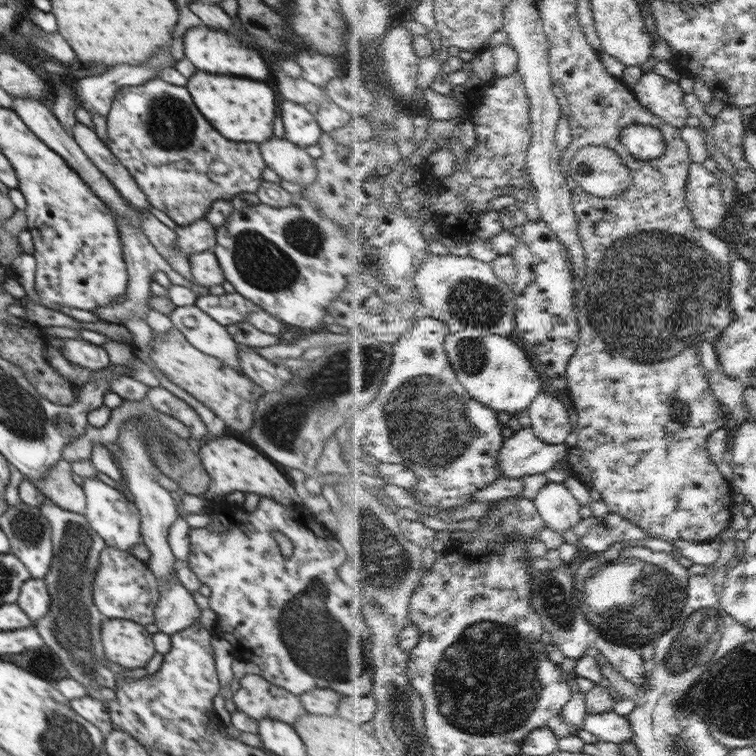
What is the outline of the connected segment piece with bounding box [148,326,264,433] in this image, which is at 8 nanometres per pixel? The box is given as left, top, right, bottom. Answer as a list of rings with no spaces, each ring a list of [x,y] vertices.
[[[174,326],[161,335],[153,331],[152,341],[148,346],[150,346],[149,357],[152,364],[170,382],[174,382],[206,405],[216,417],[221,418],[226,426],[234,431],[247,433],[250,430],[254,424],[253,416],[257,400],[264,393],[259,384],[226,365],[219,358],[204,354],[192,346],[182,332]]]

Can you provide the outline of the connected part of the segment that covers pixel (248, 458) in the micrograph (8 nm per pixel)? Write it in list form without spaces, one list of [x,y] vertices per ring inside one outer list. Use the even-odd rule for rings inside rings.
[[[236,438],[210,440],[200,448],[200,458],[204,462],[204,469],[211,478],[208,490],[208,496],[211,498],[220,499],[231,492],[240,491],[245,494],[258,494],[261,498],[270,498],[278,504],[289,507],[296,503],[302,503],[288,475],[281,474],[280,470],[266,456],[256,452],[248,444],[238,442]]]

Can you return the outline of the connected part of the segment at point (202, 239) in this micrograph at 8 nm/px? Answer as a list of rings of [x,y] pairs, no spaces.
[[[205,217],[186,226],[178,226],[175,234],[177,248],[188,257],[190,254],[211,250],[217,241],[217,230],[208,223]]]

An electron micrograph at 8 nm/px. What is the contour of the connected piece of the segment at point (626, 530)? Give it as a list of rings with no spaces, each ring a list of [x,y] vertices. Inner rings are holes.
[[[610,515],[606,518],[591,516],[574,528],[581,544],[593,553],[606,552],[612,544],[627,540],[647,540],[654,535],[645,531],[638,523]]]

